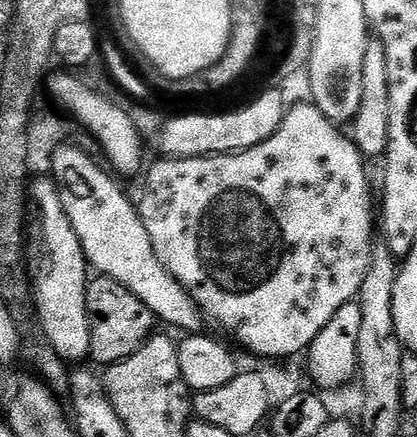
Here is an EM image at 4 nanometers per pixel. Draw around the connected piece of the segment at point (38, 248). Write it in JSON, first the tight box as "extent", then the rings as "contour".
{"extent":[26,176,90,364],"contour":[[[48,176],[34,182],[30,186],[30,202],[36,205],[36,219],[33,222],[31,219],[26,230],[26,265],[32,283],[32,299],[36,302],[36,318],[40,321],[46,340],[50,340],[50,348],[54,348],[54,352],[58,352],[65,362],[80,364],[83,358],[87,359],[90,355],[90,316],[86,308],[90,267],[82,252],[82,244],[70,224],[70,216],[66,216],[62,208],[56,183]]]}

